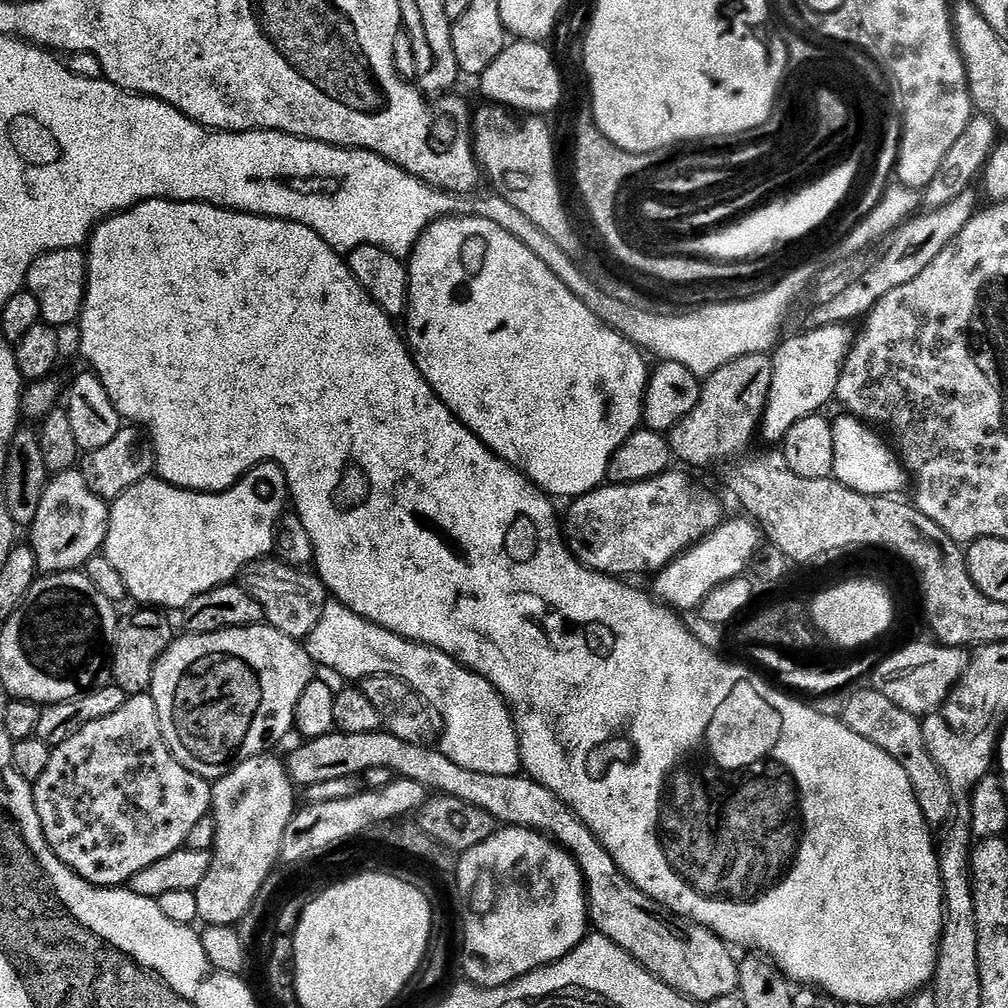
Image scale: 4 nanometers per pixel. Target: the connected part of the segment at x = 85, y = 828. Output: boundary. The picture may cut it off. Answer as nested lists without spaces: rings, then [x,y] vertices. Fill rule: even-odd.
[[[150,694],[129,696],[114,714],[82,726],[73,736],[55,745],[50,766],[32,784],[32,793],[38,822],[42,822],[42,834],[46,834],[50,850],[70,870],[97,888],[127,885],[138,870],[146,870],[146,866],[162,862],[166,854],[185,847],[191,841],[188,839],[192,831],[206,820],[212,807],[212,784],[186,770],[168,750]]]

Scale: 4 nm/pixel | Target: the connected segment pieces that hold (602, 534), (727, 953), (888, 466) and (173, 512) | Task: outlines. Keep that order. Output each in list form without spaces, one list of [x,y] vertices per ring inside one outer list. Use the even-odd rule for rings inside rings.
[[[669,470],[637,484],[608,484],[579,497],[568,512],[568,520],[566,516],[566,532],[576,558],[606,576],[632,578],[628,576],[635,572],[656,574],[681,552],[688,551],[693,544],[715,531],[722,520],[719,502],[702,485],[695,484],[687,471],[676,471]]]
[[[335,730],[326,736],[320,736],[317,740],[309,740],[301,743],[301,748],[293,750],[286,756],[288,773],[292,776],[293,784],[297,786],[311,786],[318,782],[334,782],[334,778],[360,778],[374,770],[387,770],[393,777],[418,782],[425,790],[431,790],[436,794],[453,796],[462,802],[470,802],[470,806],[478,806],[486,810],[501,825],[515,826],[517,828],[533,828],[535,832],[543,832],[557,844],[568,849],[580,865],[580,871],[584,873],[586,881],[586,895],[590,909],[590,920],[598,927],[599,935],[610,938],[626,954],[630,954],[650,974],[654,974],[666,986],[670,986],[676,992],[681,992],[689,1000],[696,1001],[697,1005],[708,1006],[718,998],[737,995],[740,986],[740,964],[732,957],[733,949],[719,936],[715,936],[709,928],[700,924],[693,924],[691,920],[682,920],[654,902],[645,892],[639,892],[626,877],[620,873],[620,868],[610,858],[610,854],[598,842],[598,838],[586,827],[573,813],[572,809],[556,797],[553,792],[546,790],[546,786],[536,783],[535,780],[524,774],[515,776],[499,776],[498,774],[478,774],[474,770],[462,770],[439,747],[427,744],[415,744],[414,742],[402,742],[402,738],[395,736],[393,732],[381,730],[370,734],[346,734]]]
[[[851,414],[843,415],[832,420],[835,479],[867,496],[891,497],[900,494],[898,492],[903,490],[904,483],[910,480],[901,457],[893,449],[893,453],[888,449],[887,442],[876,433],[879,431],[875,427]]]
[[[267,463],[260,464],[256,468],[250,469],[245,476],[236,481],[236,485],[226,489],[225,492],[191,492],[185,488],[179,488],[173,484],[168,484],[165,480],[159,478],[149,478],[130,486],[119,496],[117,500],[111,501],[108,514],[108,533],[104,539],[102,555],[118,570],[118,574],[124,583],[124,591],[129,597],[133,596],[140,606],[159,606],[161,609],[177,608],[183,610],[188,607],[188,603],[202,594],[206,594],[215,588],[221,588],[224,584],[231,584],[243,573],[249,564],[256,560],[263,560],[273,555],[277,547],[277,528],[280,525],[280,519],[284,516],[286,509],[290,504],[290,493],[288,491],[288,479],[286,474],[278,464]]]

